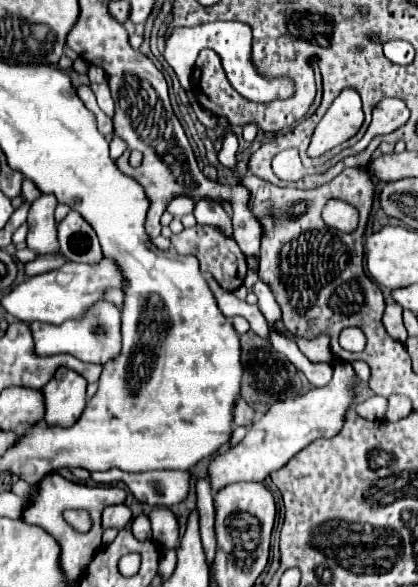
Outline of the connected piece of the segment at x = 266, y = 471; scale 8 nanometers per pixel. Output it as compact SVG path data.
M257 282L257 284L253 284L253 294L259 298L259 308L261 308L263 316L269 320L273 348L277 352L285 354L287 360L291 364L295 364L297 370L301 370L313 386L323 386L323 388L313 388L303 396L279 400L279 402L271 404L271 408L263 414L263 418L253 422L253 426L247 432L247 440L241 440L237 446L229 448L227 452L213 456L209 462L209 482L211 482L213 492L217 492L229 484L235 484L235 482L263 482L271 472L285 466L299 450L303 450L313 440L335 436L341 430L347 408L351 406L351 380L355 376L353 366L345 364L345 362L341 362L341 364L337 362L335 372L333 372L333 368L329 364L327 366L325 364L309 364L309 360L301 354L301 350L297 348L295 342L285 340L285 336L277 336L277 332L273 332L273 320L281 318L281 310L279 310L279 304L275 302L275 296L269 290L269 286L263 282Z

